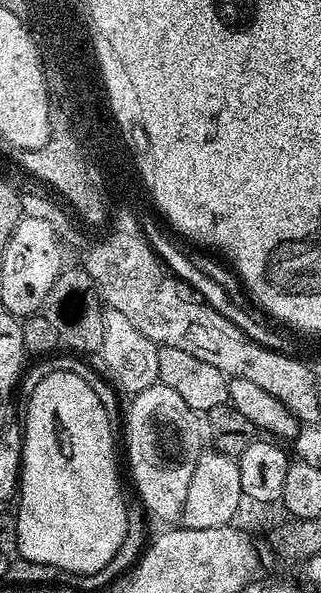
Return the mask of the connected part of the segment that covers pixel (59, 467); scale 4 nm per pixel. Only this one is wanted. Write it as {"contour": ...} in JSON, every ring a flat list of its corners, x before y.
{"contour":[[50,369,42,373,41,379,35,384,33,390,28,391,29,407,25,410,25,442,21,451,21,469,19,471,19,501,16,503,17,512,17,543,21,556,32,562,44,566,54,566,59,572,65,570,69,574,84,576,99,572,113,556,119,551,123,536,127,536,127,501,121,495,121,478,117,475,117,446,113,443,113,426,107,408,103,408,103,400,93,389,70,370]]}

